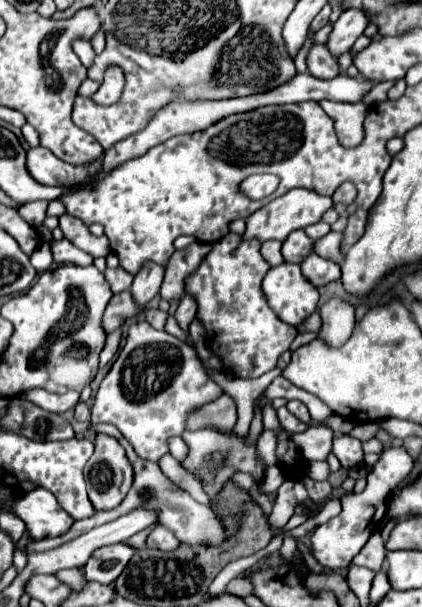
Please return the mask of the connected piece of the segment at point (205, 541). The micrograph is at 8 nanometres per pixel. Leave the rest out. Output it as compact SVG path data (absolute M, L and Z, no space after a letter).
M94 424L94 430L96 432L102 432L102 434L108 434L108 436L114 436L126 450L126 456L128 460L132 462L134 466L134 484L126 496L126 500L114 508L114 510L108 510L108 512L98 512L96 516L92 518L84 518L84 520L78 520L74 522L68 532L64 532L62 536L56 536L56 538L42 538L42 540L34 540L30 544L26 544L26 548L22 548L22 552L28 556L32 552L46 552L46 550L52 550L52 548L58 548L60 544L66 544L82 534L86 534L88 530L92 530L94 526L100 526L104 522L110 522L110 520L116 520L118 516L130 512L132 508L136 506L146 506L146 508L156 508L160 510L158 514L158 522L162 526L166 526L178 540L180 544L188 544L188 546L220 546L226 542L226 534L224 534L224 528L218 520L218 516L214 514L214 510L210 510L208 506L202 506L198 504L188 492L178 492L178 488L170 488L170 480L160 472L158 464L156 462L150 462L150 460L144 460L140 458L132 448L130 448L130 442L122 436L122 432L118 432L118 428L114 428L112 424Z

